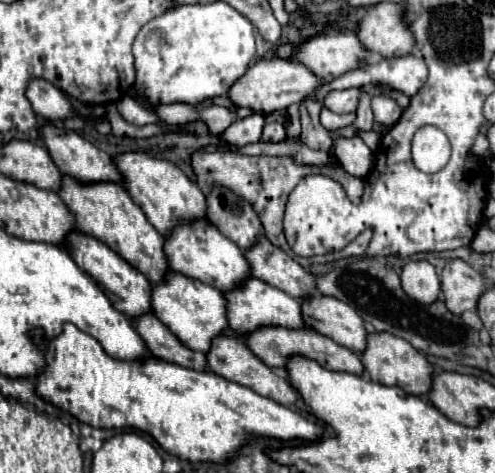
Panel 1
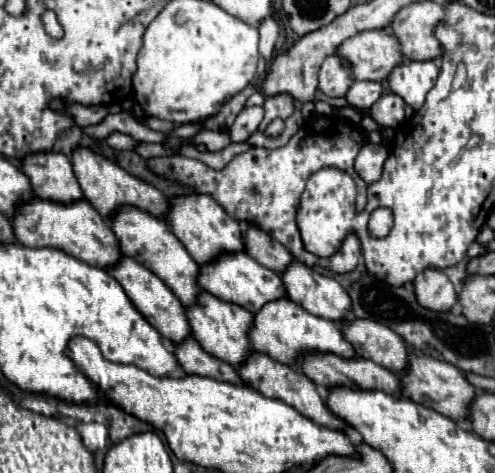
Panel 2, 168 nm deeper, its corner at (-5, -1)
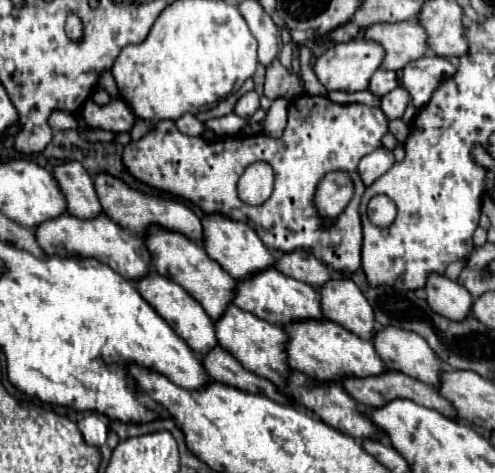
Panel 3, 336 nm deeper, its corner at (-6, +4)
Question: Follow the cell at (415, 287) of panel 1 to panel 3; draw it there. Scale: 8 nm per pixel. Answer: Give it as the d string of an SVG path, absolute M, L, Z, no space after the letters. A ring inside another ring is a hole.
M431 275L427 279L425 291L429 307L451 321L463 321L473 307L471 293L445 275Z

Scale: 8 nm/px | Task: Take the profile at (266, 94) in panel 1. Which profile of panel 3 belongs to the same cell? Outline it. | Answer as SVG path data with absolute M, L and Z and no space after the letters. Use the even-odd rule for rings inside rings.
M357 35L355 39L347 43L335 43L331 45L315 63L315 75L323 83L327 91L345 91L345 93L355 93L355 91L365 91L369 87L371 75L379 69L383 61L383 47L371 39L365 39L363 35Z

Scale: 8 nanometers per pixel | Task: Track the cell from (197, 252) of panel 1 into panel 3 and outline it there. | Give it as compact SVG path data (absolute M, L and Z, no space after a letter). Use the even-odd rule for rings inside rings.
M265 269L257 273L251 279L239 281L237 285L237 297L233 301L237 307L243 311L253 313L259 319L265 319L269 323L275 323L277 327L287 327L293 321L303 321L303 319L325 319L321 311L321 299L319 299L319 289L311 287L307 283L301 283L293 277L285 277L277 269Z

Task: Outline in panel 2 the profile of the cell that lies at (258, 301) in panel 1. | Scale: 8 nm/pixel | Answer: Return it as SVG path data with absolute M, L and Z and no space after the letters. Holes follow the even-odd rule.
M282 296L278 300L272 300L272 302L266 302L254 314L254 324L248 332L248 338L250 338L250 344L256 352L264 352L264 354L272 356L274 360L278 360L282 364L288 364L288 366L294 366L296 358L302 352L310 352L310 350L334 352L342 358L354 356L354 348L342 338L342 332L340 332L336 322L310 314L308 310L304 310L300 304L292 302L286 296Z

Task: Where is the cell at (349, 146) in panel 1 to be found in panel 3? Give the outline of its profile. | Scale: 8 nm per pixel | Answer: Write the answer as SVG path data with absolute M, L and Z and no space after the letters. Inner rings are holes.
M379 147L377 151L365 155L359 163L359 175L361 175L361 181L365 183L365 187L369 187L373 181L377 181L393 163L395 163L395 157L385 147Z

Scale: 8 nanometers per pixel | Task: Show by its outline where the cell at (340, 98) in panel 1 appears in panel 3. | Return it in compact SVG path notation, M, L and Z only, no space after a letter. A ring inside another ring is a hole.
M377 69L371 77L371 83L369 83L369 91L375 93L375 95L385 95L389 93L391 89L395 89L399 85L397 81L397 73L395 71L387 71L387 69Z

